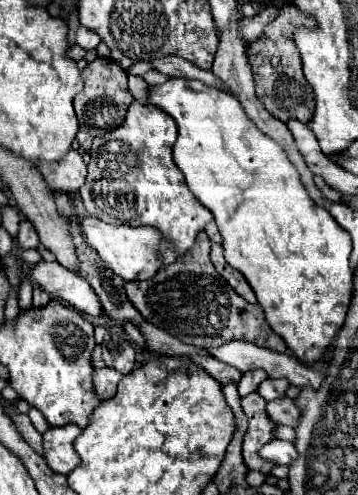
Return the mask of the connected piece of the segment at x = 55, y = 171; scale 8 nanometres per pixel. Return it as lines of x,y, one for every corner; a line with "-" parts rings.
70,150
58,162
36,162
36,168
52,190
76,192
86,180
86,164
78,150

